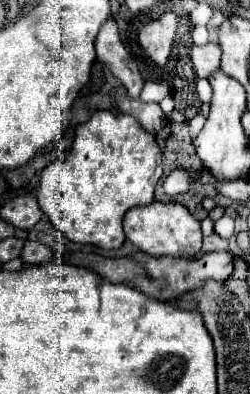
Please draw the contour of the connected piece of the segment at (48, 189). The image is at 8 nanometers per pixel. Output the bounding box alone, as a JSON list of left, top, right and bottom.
[37,110,163,250]

